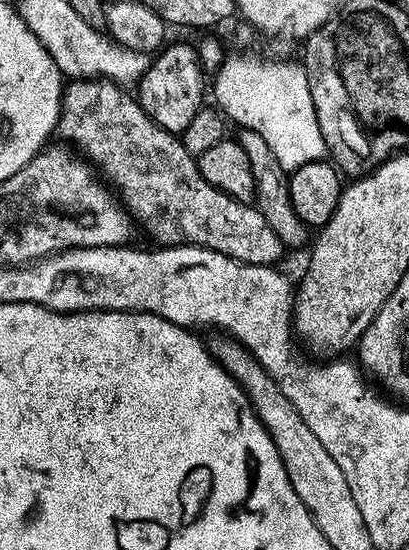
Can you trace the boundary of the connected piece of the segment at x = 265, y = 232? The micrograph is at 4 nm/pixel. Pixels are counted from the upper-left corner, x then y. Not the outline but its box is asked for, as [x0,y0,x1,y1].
[57,79,285,266]

